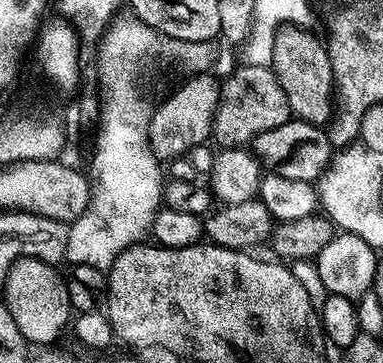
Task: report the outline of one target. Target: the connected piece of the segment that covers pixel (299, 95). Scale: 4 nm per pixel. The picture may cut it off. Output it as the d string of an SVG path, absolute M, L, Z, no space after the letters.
M282 26L274 38L273 60L270 66L285 92L285 100L289 100L292 115L300 122L326 127L333 117L333 99L337 94L335 73L329 60L326 41L322 37L318 38L317 35L311 33L315 32L302 26Z

